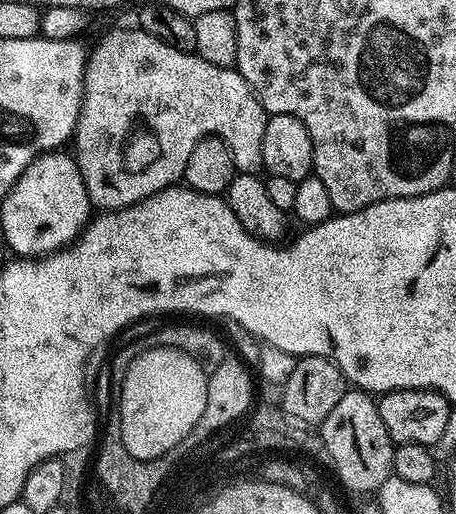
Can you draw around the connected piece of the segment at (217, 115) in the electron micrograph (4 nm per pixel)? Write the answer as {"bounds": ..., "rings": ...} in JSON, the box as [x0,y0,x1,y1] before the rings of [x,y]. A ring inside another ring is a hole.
{"bounds":[71,28,266,212],"rings":[[[139,28],[133,30],[113,30],[110,34],[105,34],[101,38],[101,43],[88,55],[85,65],[85,95],[81,101],[81,111],[77,121],[77,131],[74,132],[71,142],[77,145],[75,157],[77,167],[83,176],[83,184],[87,184],[89,201],[93,203],[98,211],[108,212],[110,210],[122,210],[128,206],[133,206],[136,202],[141,202],[147,196],[155,192],[165,190],[169,186],[178,185],[184,179],[187,160],[191,152],[195,149],[195,144],[204,138],[222,138],[227,144],[227,148],[233,157],[233,165],[240,173],[251,174],[262,169],[261,145],[263,144],[263,128],[265,127],[266,113],[259,104],[259,100],[254,96],[253,90],[243,80],[243,76],[235,68],[228,66],[216,66],[207,64],[196,52],[171,48],[171,44],[163,44],[163,40],[155,40],[147,32]]]}

